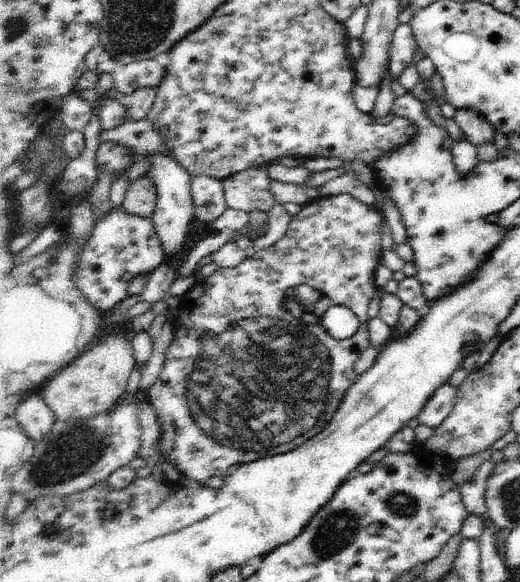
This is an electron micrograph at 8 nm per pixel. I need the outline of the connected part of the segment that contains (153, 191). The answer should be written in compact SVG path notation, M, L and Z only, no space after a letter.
M143 175L132 182L126 192L123 204L131 215L152 218L160 202L160 188L153 175Z

